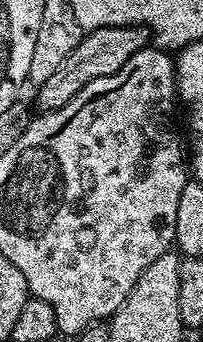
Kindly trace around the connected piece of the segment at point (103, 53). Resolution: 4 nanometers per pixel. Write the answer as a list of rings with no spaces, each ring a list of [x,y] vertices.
[[[112,26],[88,31],[75,52],[71,52],[71,56],[67,56],[67,60],[59,64],[59,72],[54,72],[48,80],[43,80],[41,86],[36,87],[38,111],[41,114],[50,114],[53,110],[63,108],[63,104],[83,92],[83,88],[91,84],[91,80],[99,80],[99,76],[111,76],[111,72],[119,72],[119,68],[123,68],[123,64],[127,64],[127,60],[135,56],[135,52],[146,49],[150,42],[151,35],[144,26]]]

